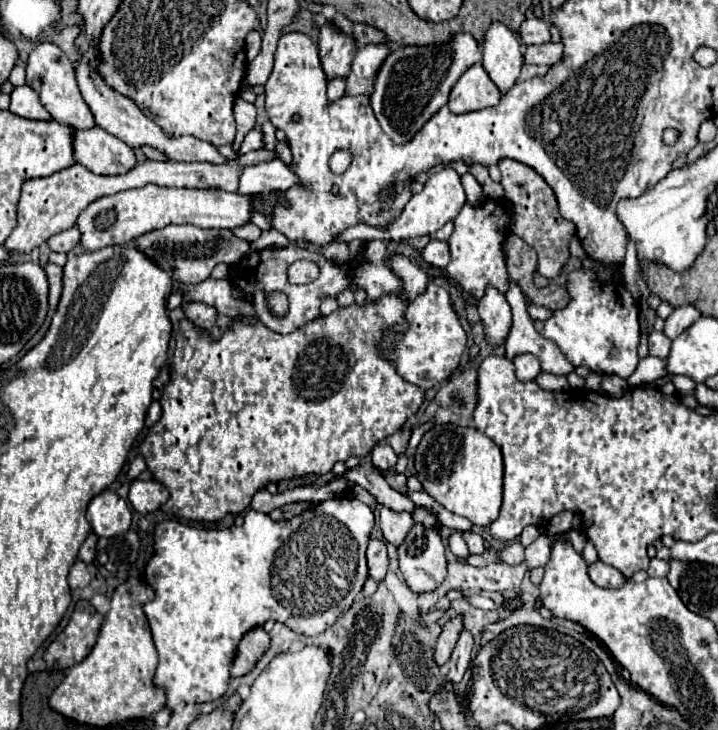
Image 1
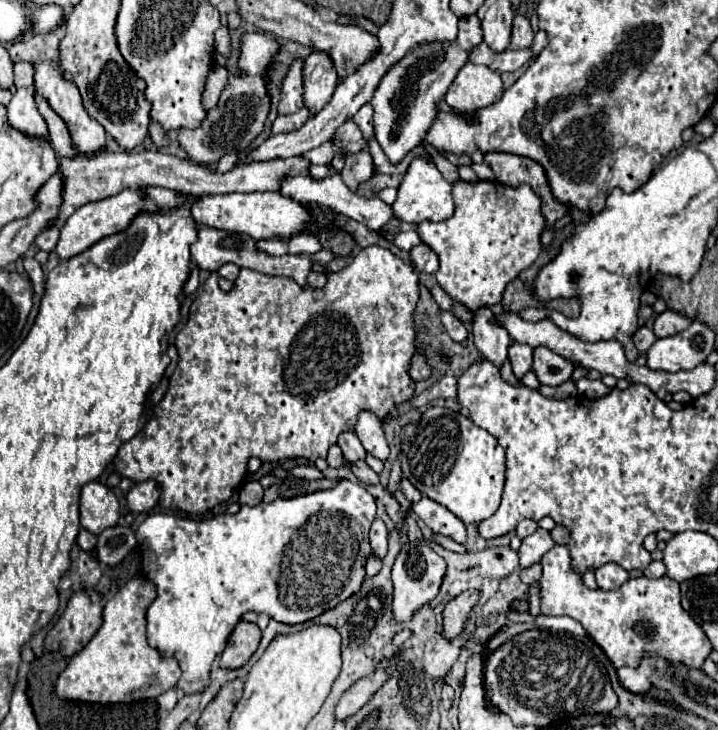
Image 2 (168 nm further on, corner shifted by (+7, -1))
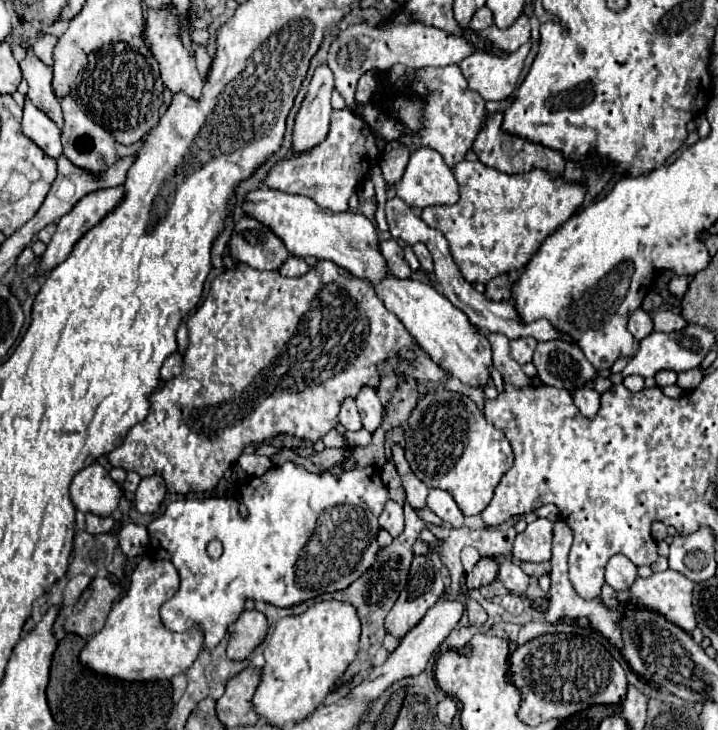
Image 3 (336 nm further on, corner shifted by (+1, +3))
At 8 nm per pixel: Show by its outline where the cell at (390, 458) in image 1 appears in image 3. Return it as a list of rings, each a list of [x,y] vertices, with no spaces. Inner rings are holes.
[[[364,385],[356,397],[356,405],[362,415],[362,425],[370,433],[374,433],[382,423],[382,403],[376,395],[376,389],[370,389],[368,385]]]

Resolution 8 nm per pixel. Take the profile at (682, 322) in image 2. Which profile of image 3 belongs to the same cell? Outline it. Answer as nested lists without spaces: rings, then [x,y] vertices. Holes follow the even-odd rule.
[[[658,311],[654,315],[654,331],[680,331],[686,327],[686,321],[682,319],[682,315],[676,315],[672,311]]]

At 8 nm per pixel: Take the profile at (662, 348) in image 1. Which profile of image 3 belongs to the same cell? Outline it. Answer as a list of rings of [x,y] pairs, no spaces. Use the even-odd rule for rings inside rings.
[[[638,307],[628,319],[628,331],[634,335],[634,339],[644,339],[652,333],[652,317],[642,307]]]

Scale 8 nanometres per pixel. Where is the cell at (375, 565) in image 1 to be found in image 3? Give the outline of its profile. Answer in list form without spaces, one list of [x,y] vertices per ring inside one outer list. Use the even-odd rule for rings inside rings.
[[[388,499],[382,515],[380,515],[380,527],[384,527],[392,537],[398,537],[404,529],[404,511],[402,505]]]

